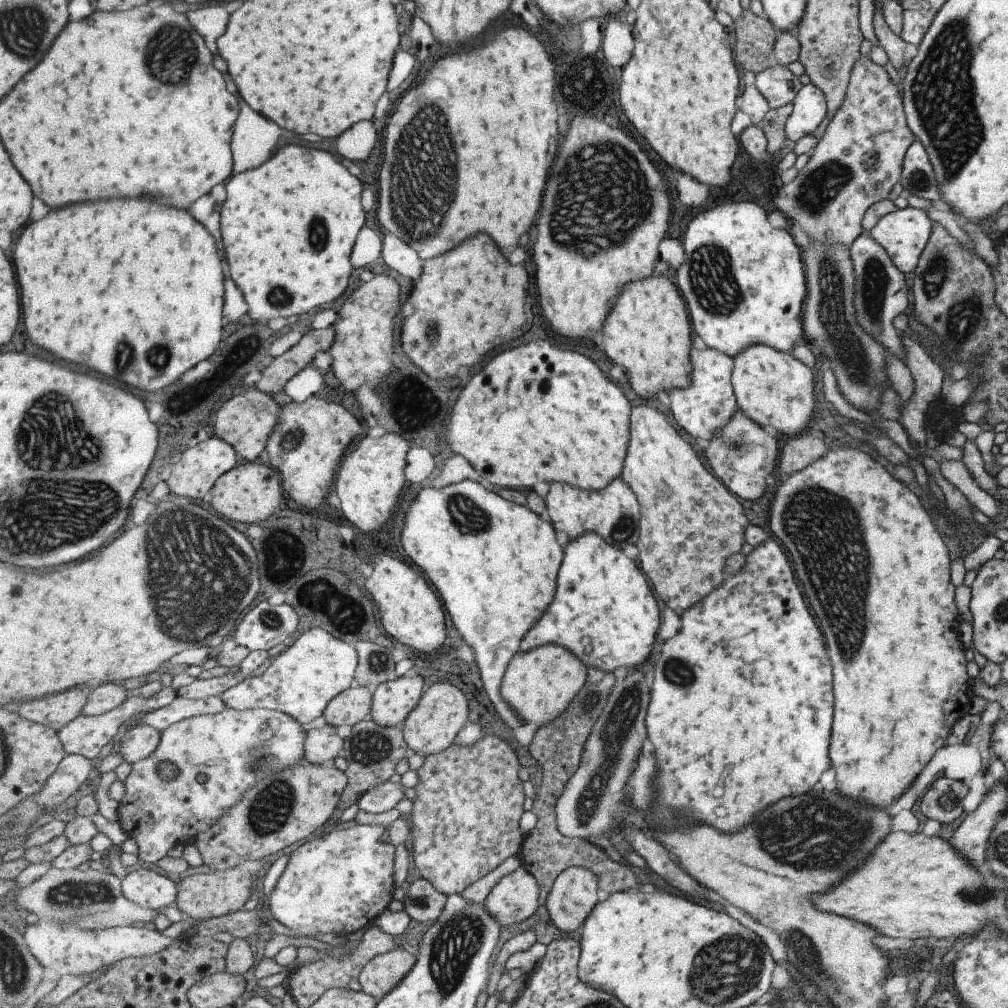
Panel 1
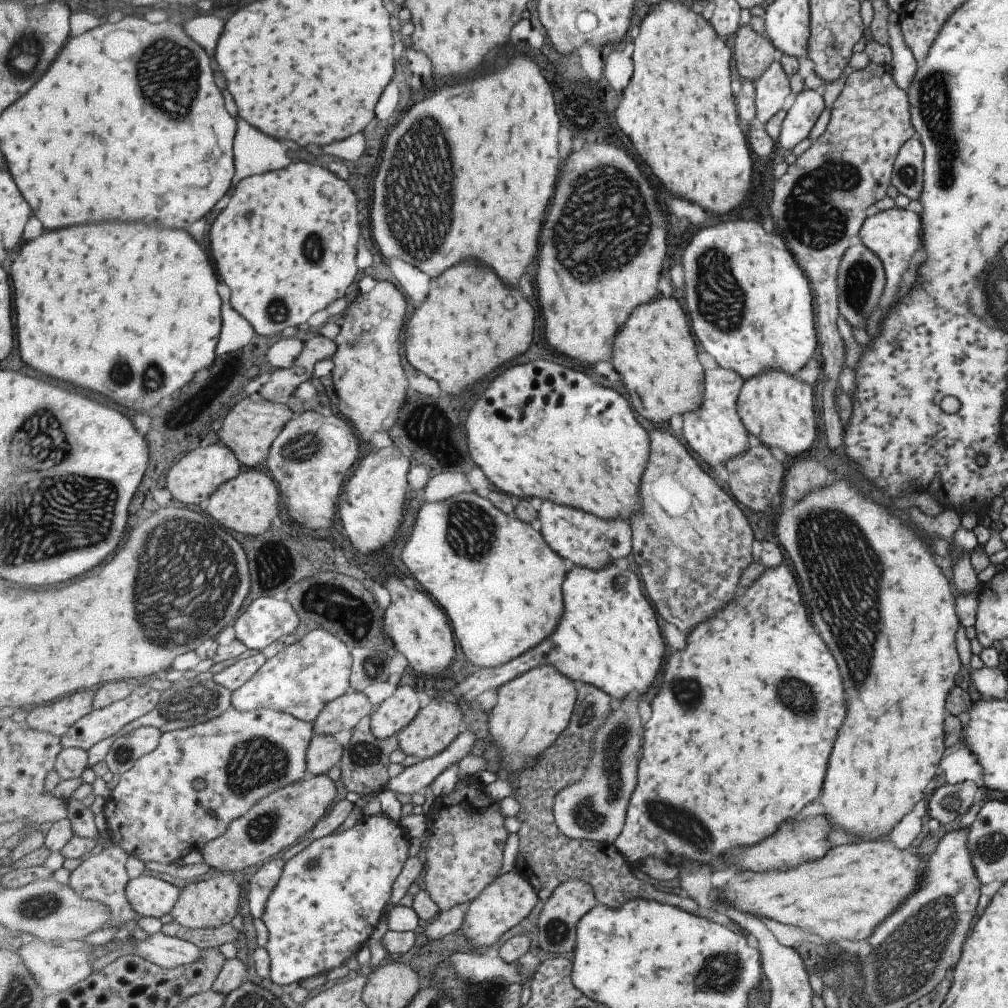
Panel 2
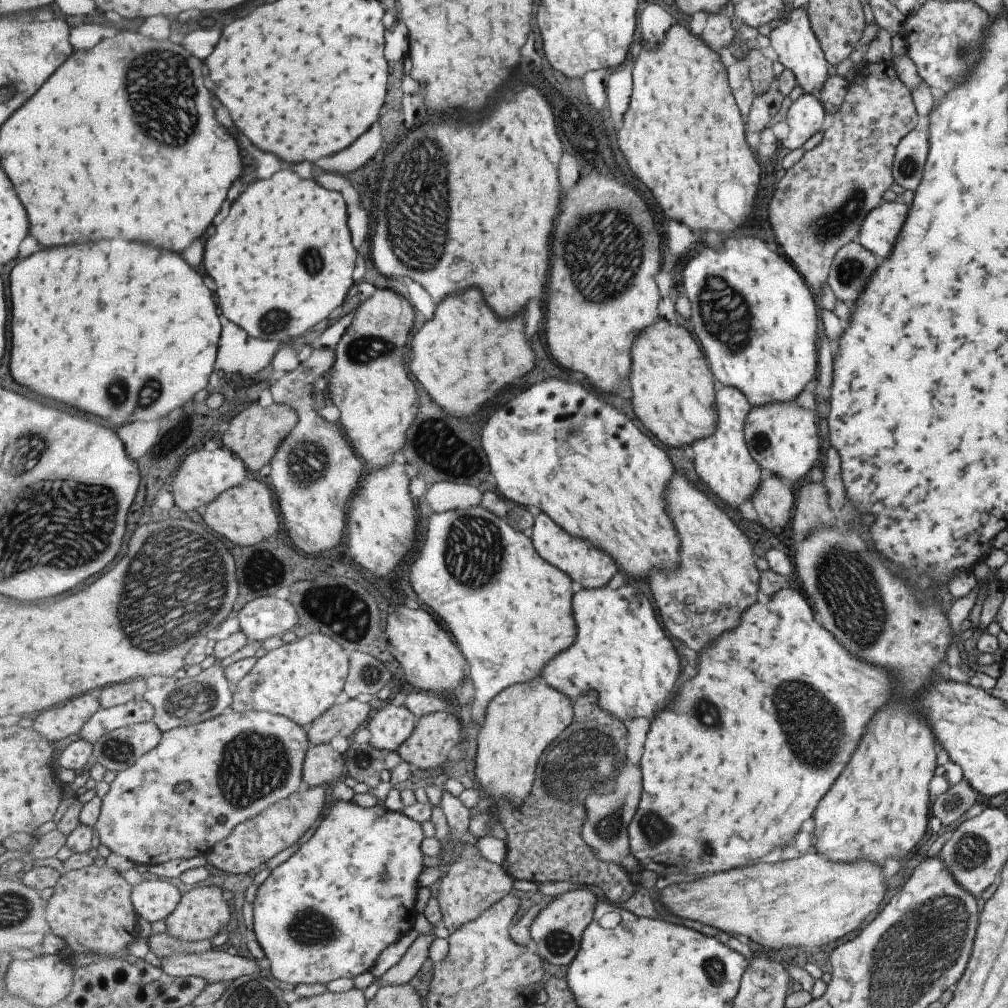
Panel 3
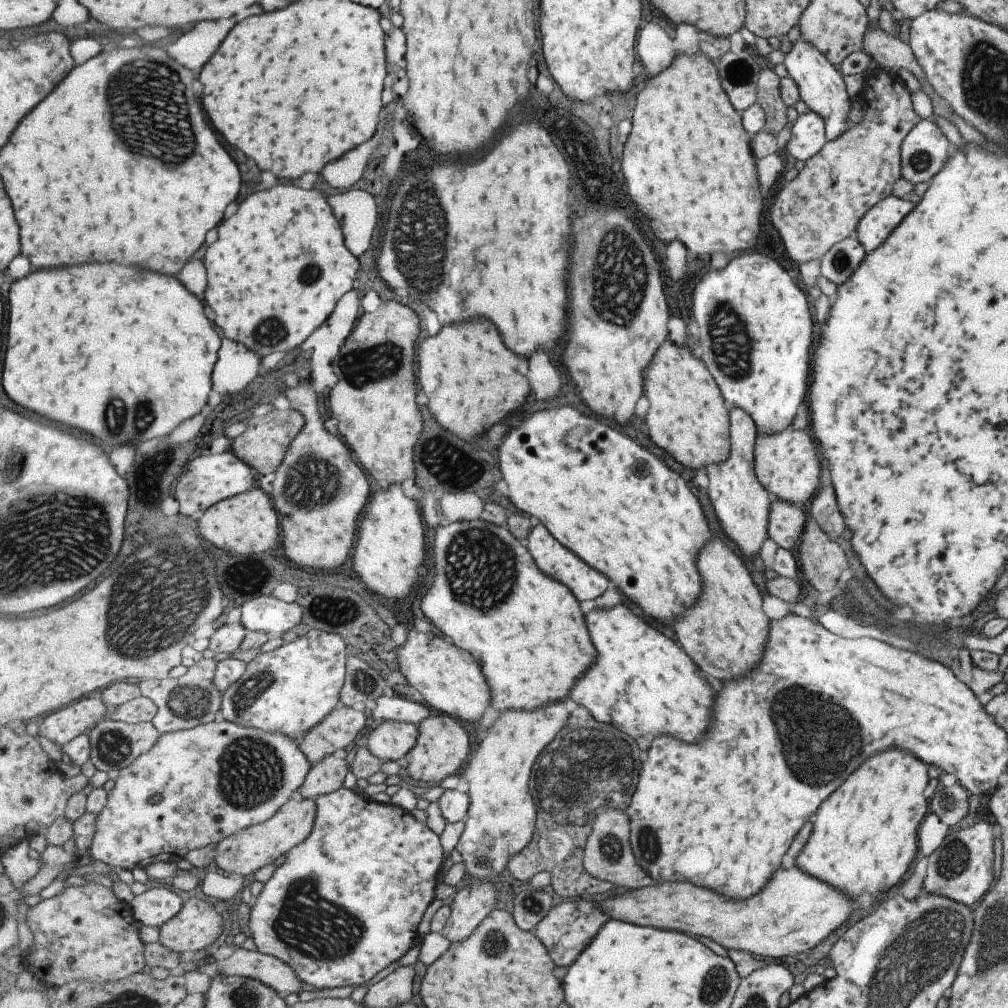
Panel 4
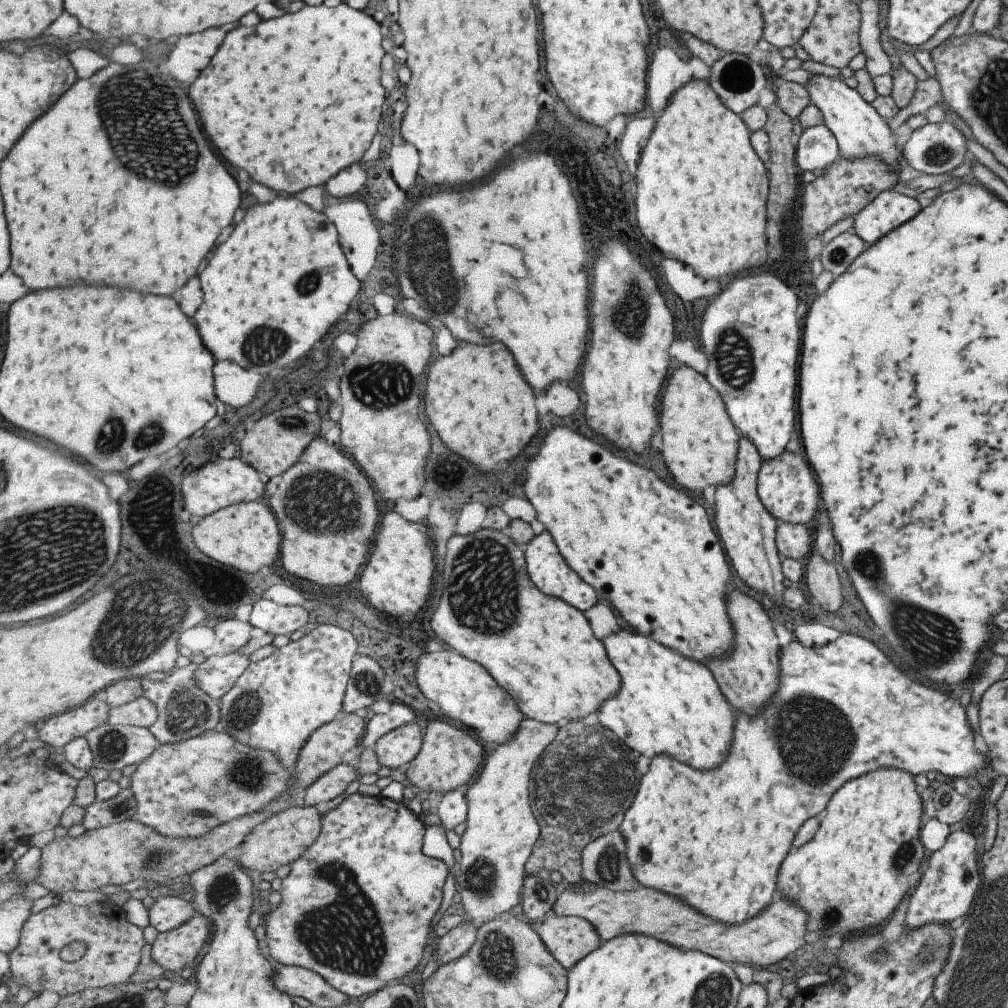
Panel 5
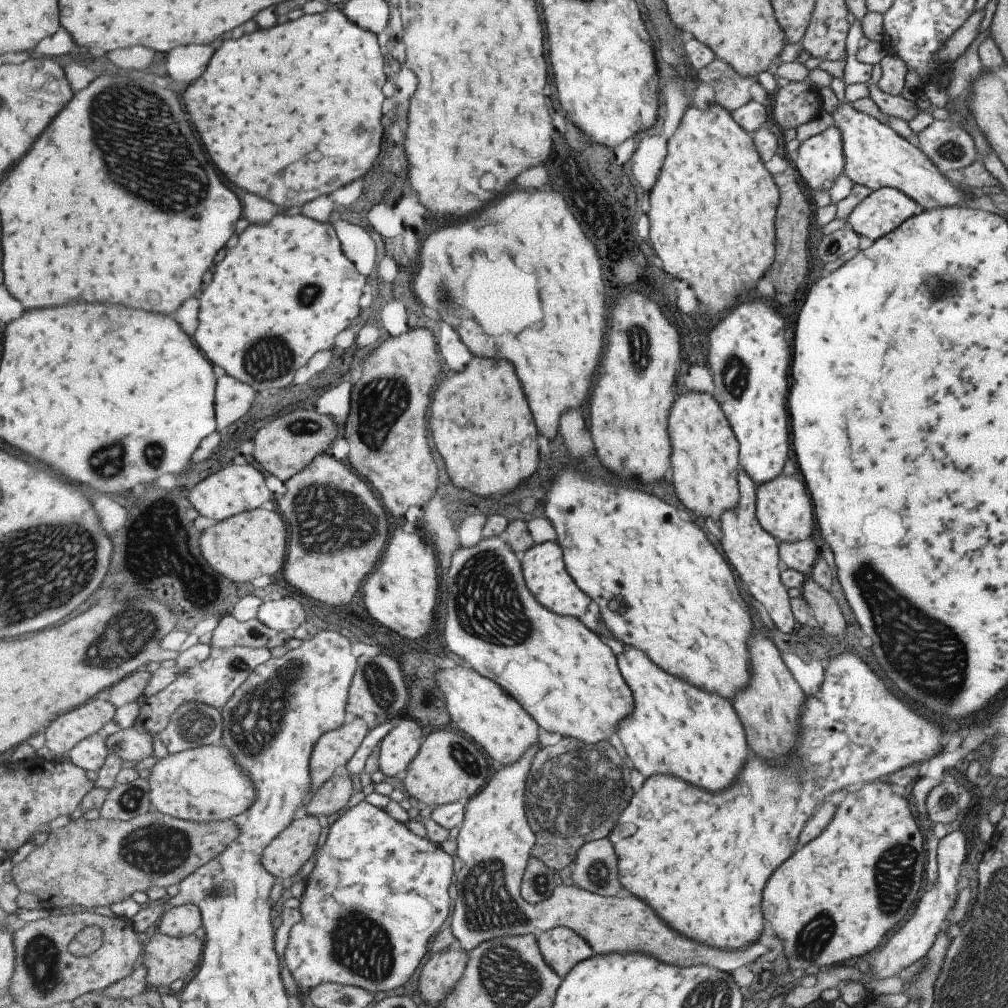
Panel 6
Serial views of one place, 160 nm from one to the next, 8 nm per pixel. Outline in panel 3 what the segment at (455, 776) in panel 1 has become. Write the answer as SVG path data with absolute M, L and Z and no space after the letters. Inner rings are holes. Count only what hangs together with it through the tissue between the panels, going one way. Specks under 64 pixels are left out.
M471 836L464 840L461 854L441 878L437 898L443 914L443 923L450 932L477 920L495 902L501 902L513 890L515 876L508 872L504 864L497 865L483 858L477 843L478 840Z

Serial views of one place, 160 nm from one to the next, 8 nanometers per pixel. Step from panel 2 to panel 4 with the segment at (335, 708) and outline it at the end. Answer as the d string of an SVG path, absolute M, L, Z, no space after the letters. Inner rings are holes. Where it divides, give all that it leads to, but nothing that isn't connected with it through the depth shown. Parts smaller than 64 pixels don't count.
M343 706L301 738L301 750L313 765L337 750L347 751L354 744L353 740L365 730L367 720L369 718L363 713L362 707Z

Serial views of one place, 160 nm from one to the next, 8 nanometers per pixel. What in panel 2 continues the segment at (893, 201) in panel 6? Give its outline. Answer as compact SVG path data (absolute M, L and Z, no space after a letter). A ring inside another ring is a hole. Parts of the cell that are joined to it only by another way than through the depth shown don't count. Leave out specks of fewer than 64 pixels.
M894 207L891 210L885 210L865 218L865 222L863 222L857 235L856 241L862 243L865 248L871 250L871 253L874 253L879 258L886 279L882 294L878 299L878 308L875 310L875 316L871 316L871 320L867 320L864 323L865 326L862 326L862 328L865 328L867 335L877 336L883 312L891 304L895 304L899 288L903 288L903 274L907 272L909 260L911 260L913 253L921 248L921 218L913 212L909 212L909 210Z

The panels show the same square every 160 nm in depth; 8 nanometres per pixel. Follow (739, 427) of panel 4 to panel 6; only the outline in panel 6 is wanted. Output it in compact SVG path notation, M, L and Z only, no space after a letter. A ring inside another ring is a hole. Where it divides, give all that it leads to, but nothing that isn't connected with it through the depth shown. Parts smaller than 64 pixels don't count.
M740 469L739 500L735 509L726 511L721 520L722 538L720 544L725 549L726 557L732 562L741 579L743 589L751 594L771 618L775 627L786 633L794 633L796 619L792 614L791 600L787 597L787 589L779 582L779 559L777 558L777 542L755 520L754 494L755 483L748 474Z

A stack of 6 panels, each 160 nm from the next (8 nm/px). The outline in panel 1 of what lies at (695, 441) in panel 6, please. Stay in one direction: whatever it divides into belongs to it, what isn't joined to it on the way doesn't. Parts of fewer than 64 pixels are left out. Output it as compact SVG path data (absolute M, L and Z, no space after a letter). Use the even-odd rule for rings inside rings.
M652 276L625 287L617 306L602 330L605 355L625 368L633 392L647 400L659 392L687 388L692 383L691 320L677 286L661 276Z

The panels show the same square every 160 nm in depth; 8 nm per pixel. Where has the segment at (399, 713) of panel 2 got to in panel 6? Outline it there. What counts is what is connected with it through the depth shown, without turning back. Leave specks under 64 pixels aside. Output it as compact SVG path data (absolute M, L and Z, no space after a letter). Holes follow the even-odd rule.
M400 719L391 732L385 736L380 744L380 771L384 776L397 776L401 770L407 770L409 765L416 760L416 756L423 748L423 728L417 724L417 720Z

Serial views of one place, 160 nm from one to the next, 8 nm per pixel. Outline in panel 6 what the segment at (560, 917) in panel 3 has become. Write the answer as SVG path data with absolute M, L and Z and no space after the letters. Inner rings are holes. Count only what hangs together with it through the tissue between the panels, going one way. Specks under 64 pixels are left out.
M557 927L537 936L540 951L549 966L562 978L568 976L580 962L593 958L594 948L569 927Z

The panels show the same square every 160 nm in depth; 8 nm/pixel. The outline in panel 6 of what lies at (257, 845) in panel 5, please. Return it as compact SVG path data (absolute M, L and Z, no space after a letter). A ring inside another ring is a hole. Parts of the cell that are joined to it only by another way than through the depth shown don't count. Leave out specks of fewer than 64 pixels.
M311 815L293 822L264 852L264 865L277 880L295 879L297 872L315 856L323 822Z

